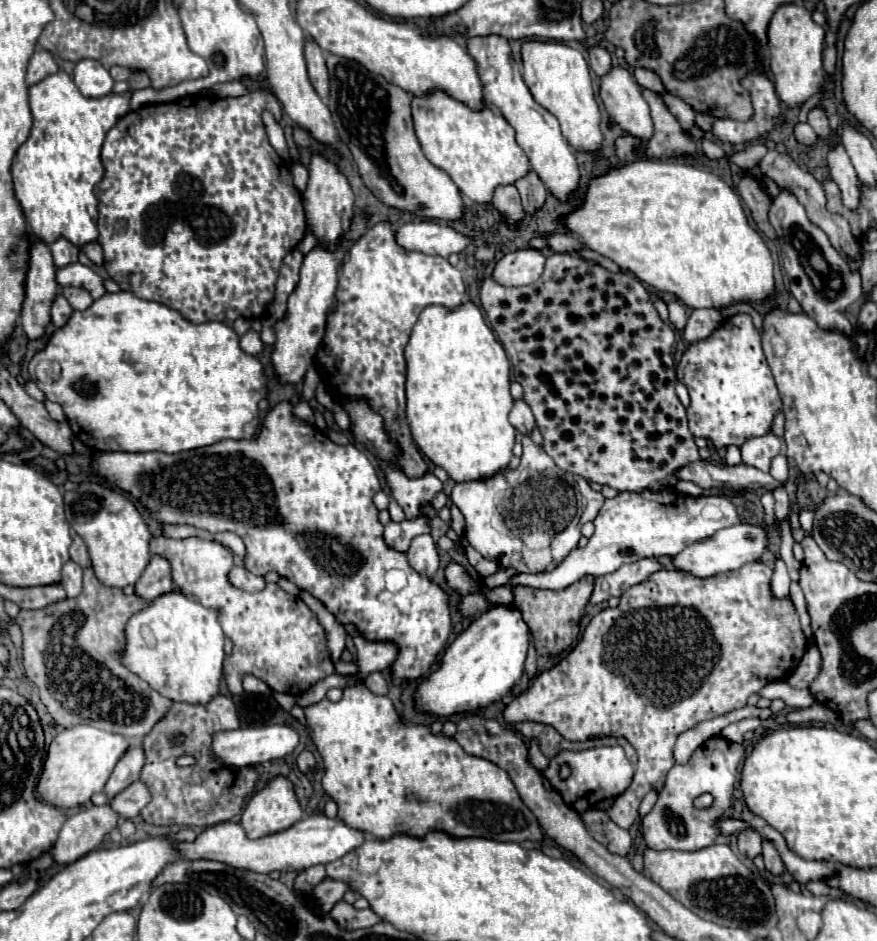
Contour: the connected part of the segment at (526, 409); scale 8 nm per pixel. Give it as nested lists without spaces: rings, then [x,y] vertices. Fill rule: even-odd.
[[[516,400],[514,408],[510,412],[510,422],[516,430],[520,430],[522,434],[530,434],[534,428],[534,416],[530,406],[524,400]]]

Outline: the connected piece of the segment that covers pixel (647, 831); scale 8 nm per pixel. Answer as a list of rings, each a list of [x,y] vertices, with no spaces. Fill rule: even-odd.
[[[722,736],[708,738],[690,758],[688,764],[676,764],[666,778],[666,786],[658,796],[652,812],[642,820],[642,836],[652,850],[684,850],[694,852],[716,844],[716,830],[712,830],[712,818],[720,818],[732,800],[736,770],[744,756],[742,744],[728,742]],[[702,794],[712,794],[714,802],[708,808],[696,808],[694,800]]]

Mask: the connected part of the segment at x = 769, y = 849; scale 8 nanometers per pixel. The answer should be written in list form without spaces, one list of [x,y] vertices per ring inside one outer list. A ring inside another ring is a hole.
[[[764,842],[764,850],[762,850],[762,858],[766,864],[766,870],[770,870],[774,876],[782,876],[786,872],[784,862],[780,860],[776,848],[772,846],[772,842]]]

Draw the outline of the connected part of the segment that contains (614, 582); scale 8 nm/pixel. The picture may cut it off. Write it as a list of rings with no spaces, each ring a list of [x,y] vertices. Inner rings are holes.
[[[642,558],[640,562],[632,562],[632,564],[624,564],[620,566],[616,572],[606,574],[606,576],[598,576],[594,582],[594,592],[590,598],[590,604],[602,604],[604,600],[608,600],[610,596],[622,596],[628,588],[640,584],[644,578],[648,578],[648,574],[660,570],[660,564],[652,558]]]

